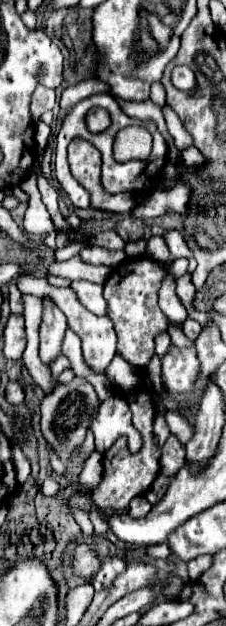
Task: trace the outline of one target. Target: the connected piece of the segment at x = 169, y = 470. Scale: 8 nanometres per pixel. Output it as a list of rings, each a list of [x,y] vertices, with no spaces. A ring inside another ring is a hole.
[[[170,435],[160,451],[162,451],[162,457],[160,457],[159,473],[167,476],[175,475],[186,462],[184,445],[174,435]]]

